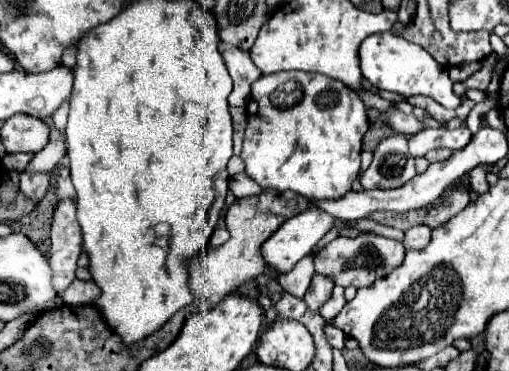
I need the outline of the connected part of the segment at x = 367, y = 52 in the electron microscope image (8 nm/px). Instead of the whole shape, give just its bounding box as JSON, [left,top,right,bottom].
[360,32,462,108]

